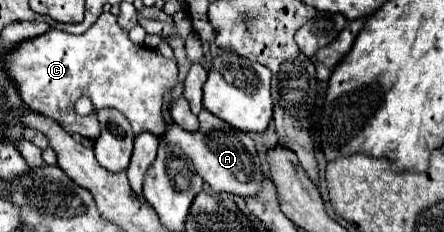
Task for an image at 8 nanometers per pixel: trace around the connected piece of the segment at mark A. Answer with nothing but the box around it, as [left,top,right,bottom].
[167,109,263,197]

